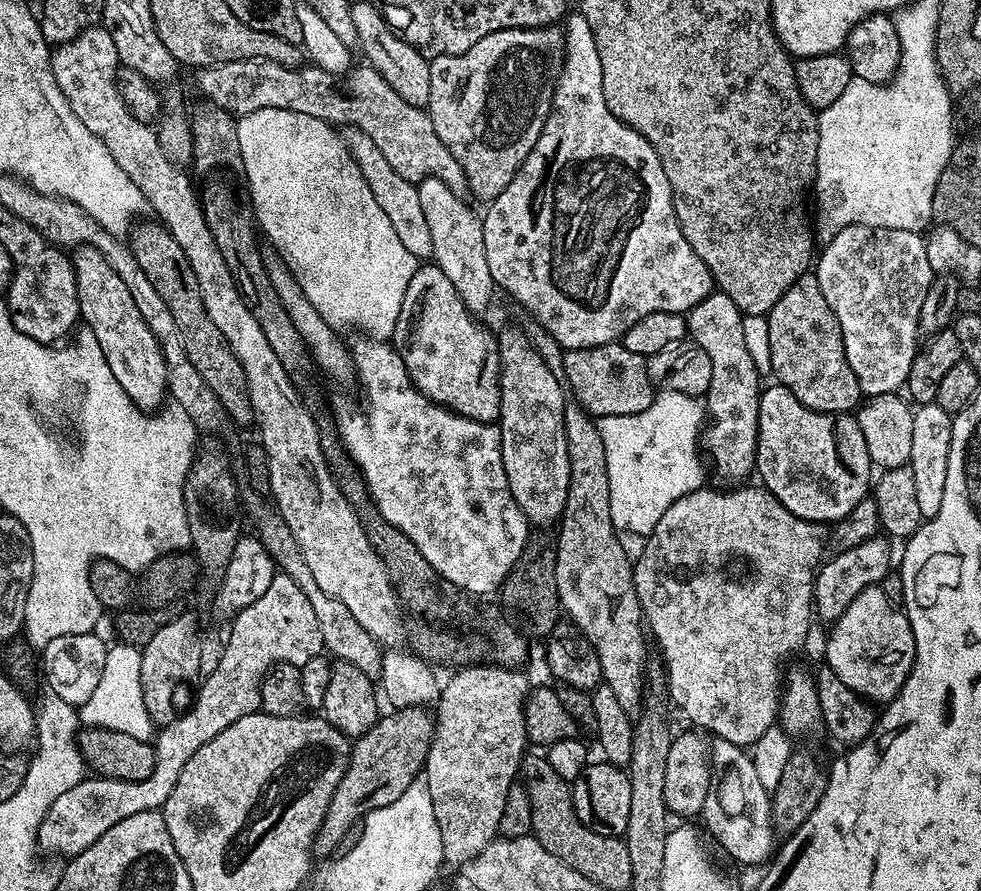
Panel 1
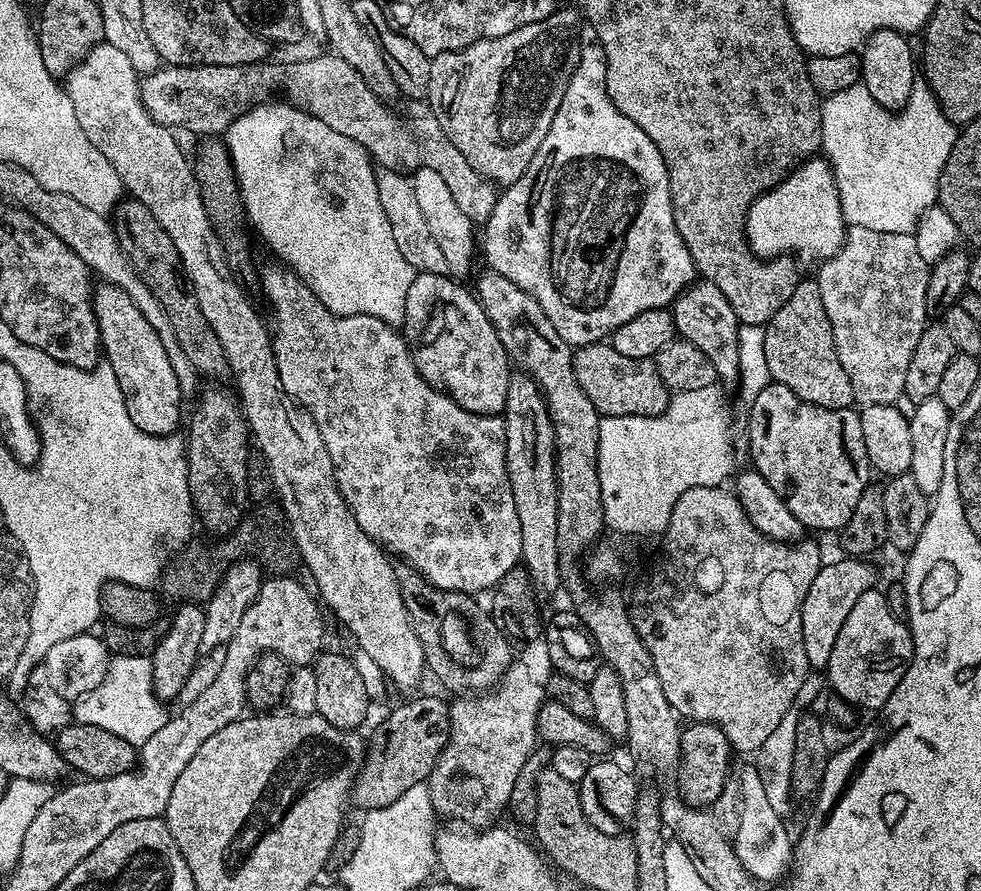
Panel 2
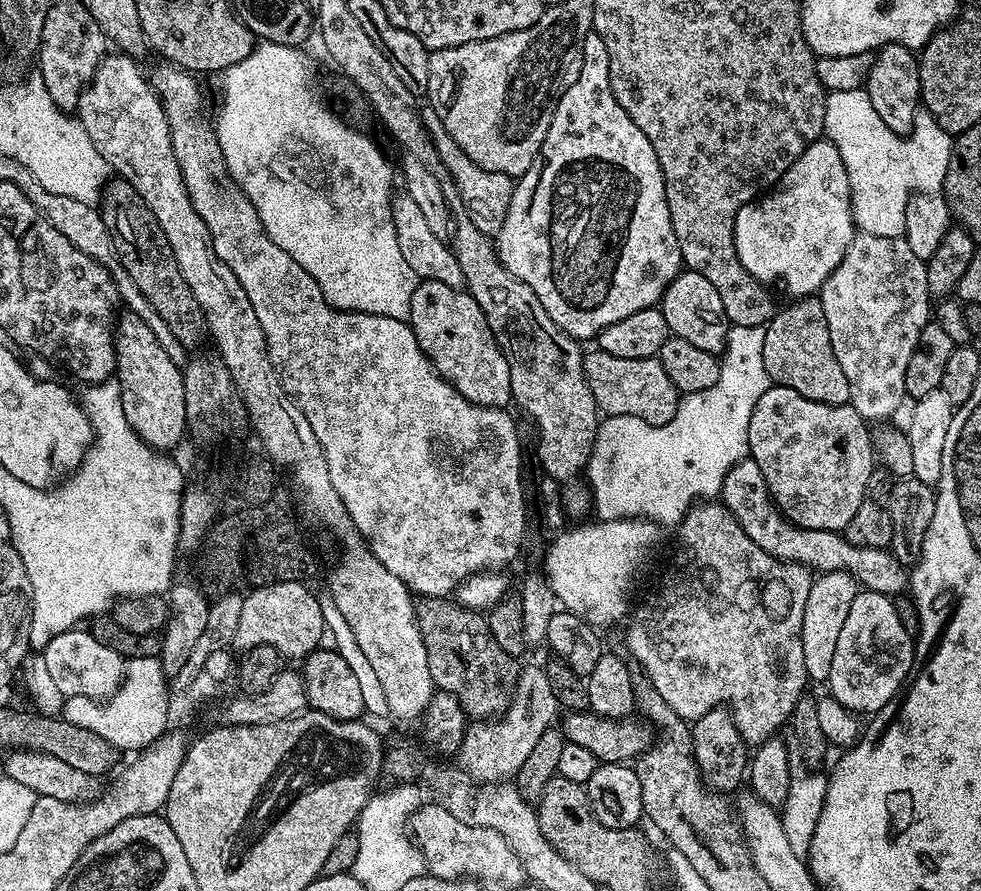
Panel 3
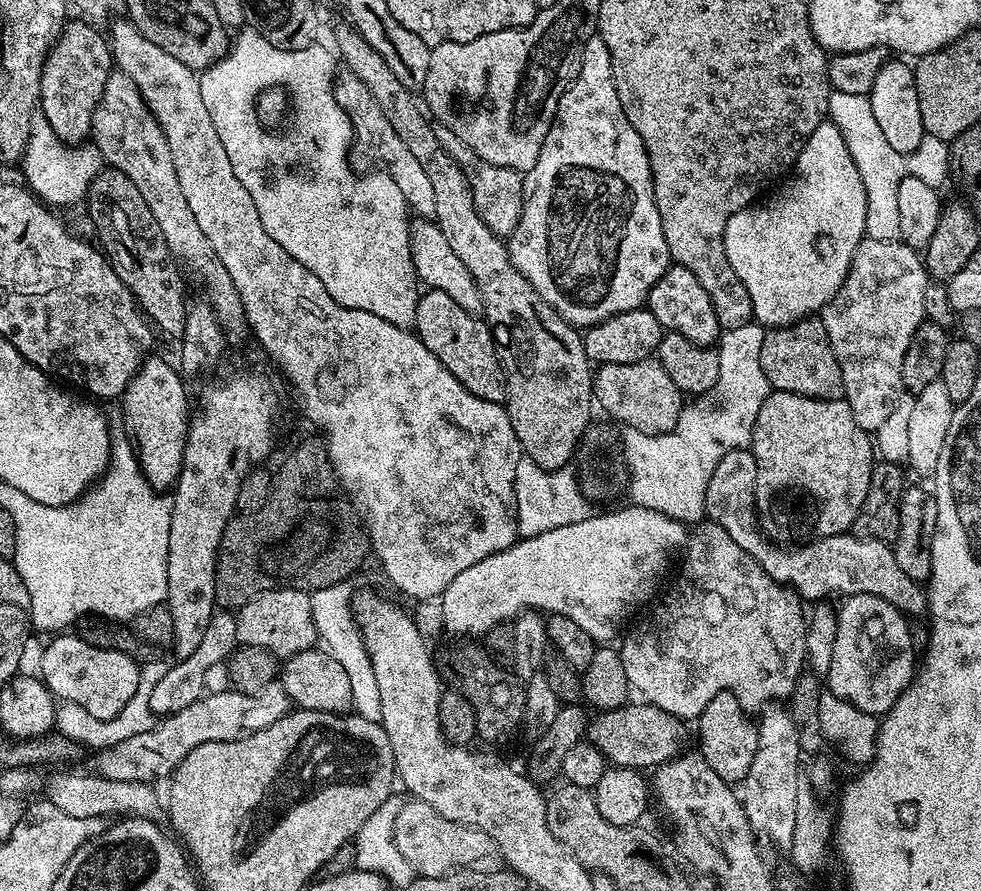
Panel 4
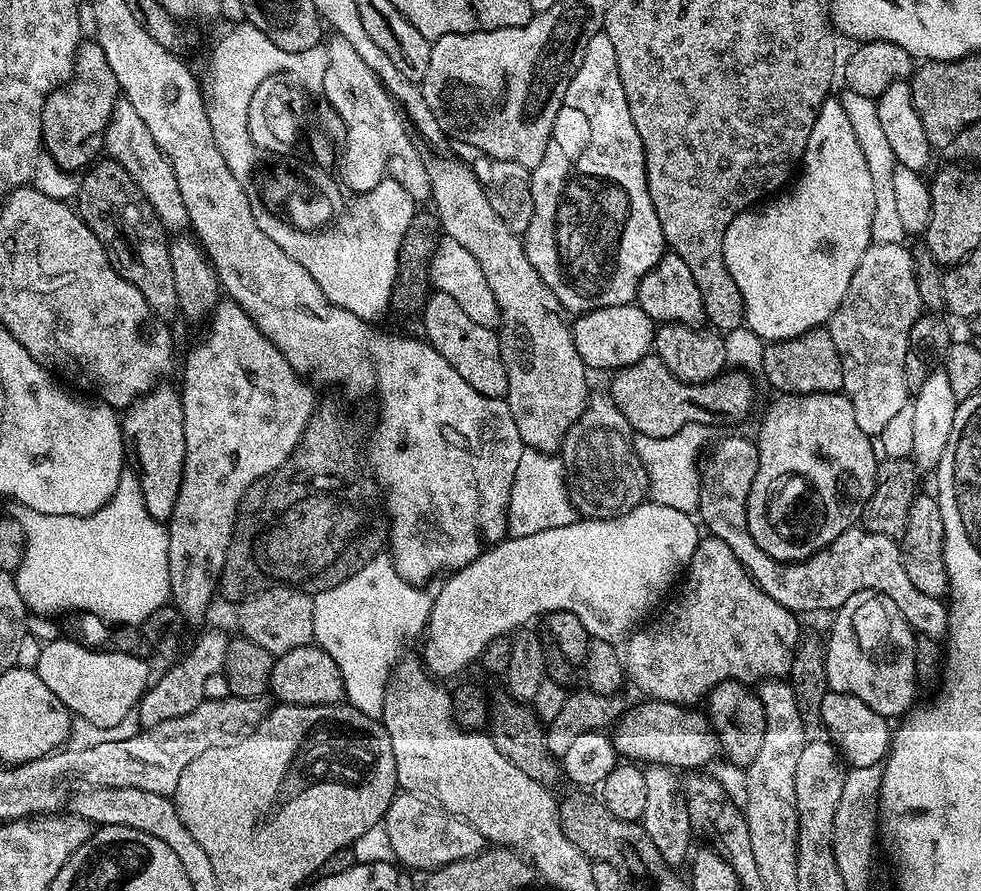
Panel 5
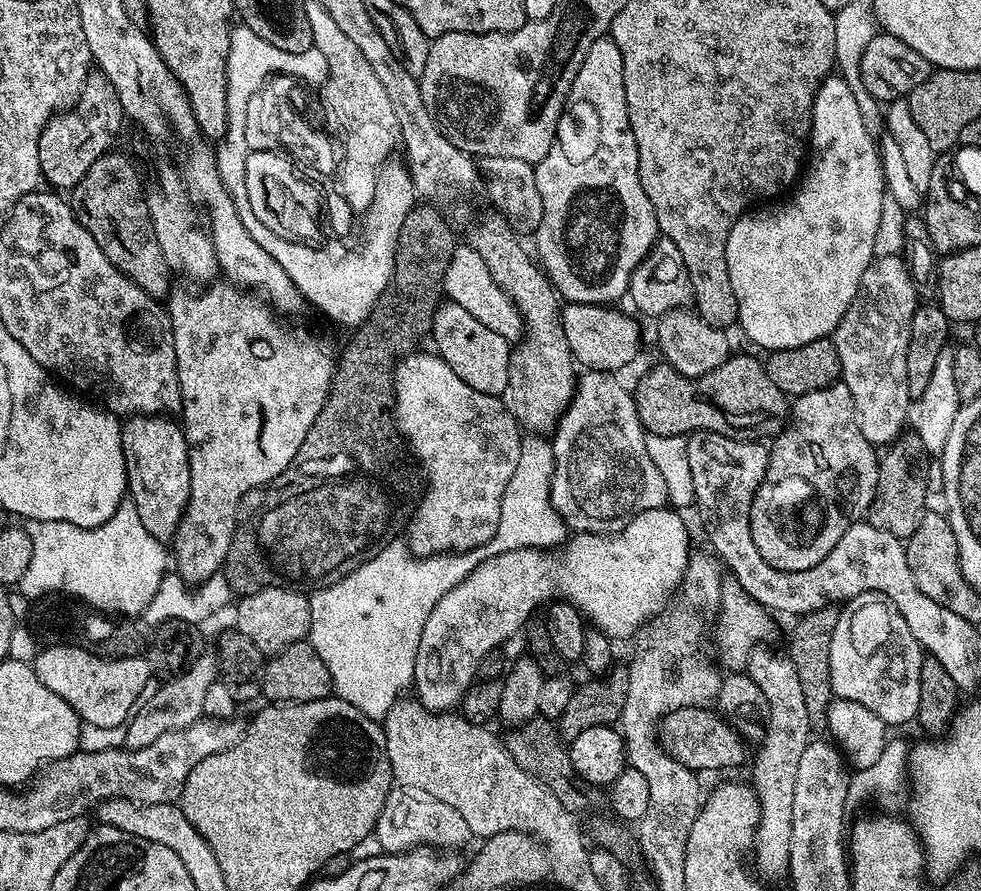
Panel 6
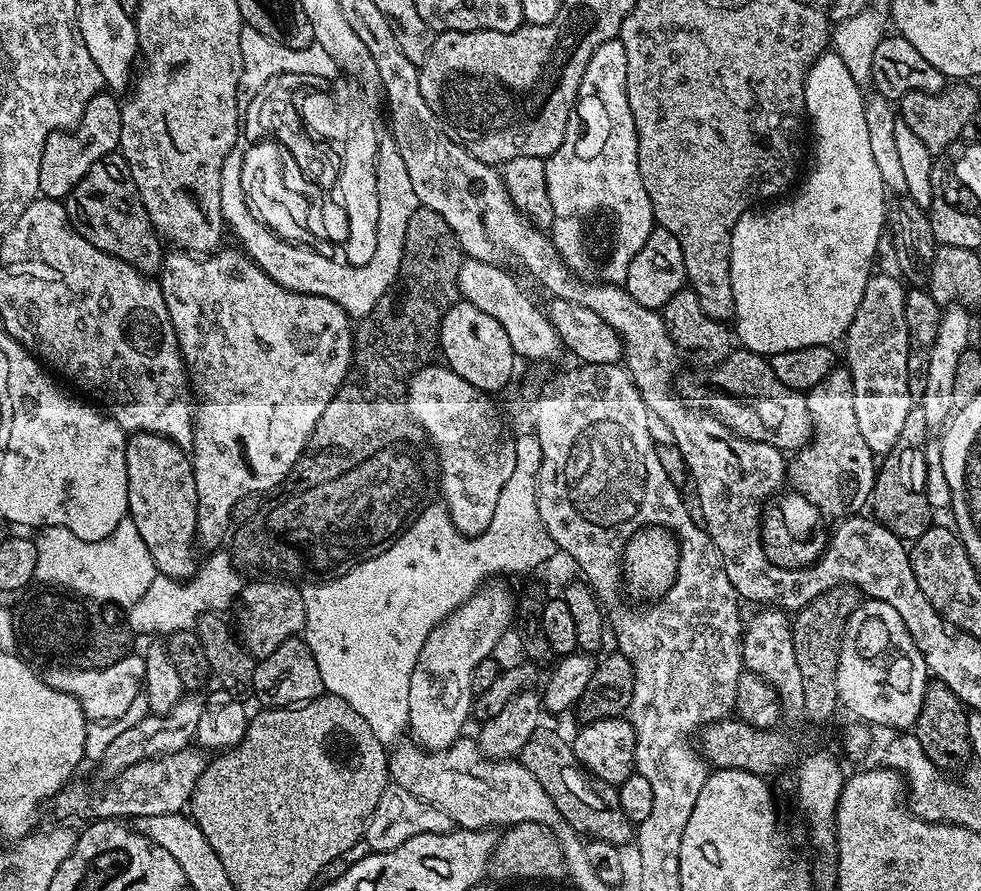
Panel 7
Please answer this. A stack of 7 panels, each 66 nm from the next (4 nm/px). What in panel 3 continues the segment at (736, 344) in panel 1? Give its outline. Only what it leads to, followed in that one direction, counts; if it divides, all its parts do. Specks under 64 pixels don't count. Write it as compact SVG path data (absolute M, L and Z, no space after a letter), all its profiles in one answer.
M681 270L665 290L658 307L666 318L669 333L675 339L691 342L693 346L698 346L698 350L723 353L730 325L722 306L722 297L707 278L702 278L702 274Z

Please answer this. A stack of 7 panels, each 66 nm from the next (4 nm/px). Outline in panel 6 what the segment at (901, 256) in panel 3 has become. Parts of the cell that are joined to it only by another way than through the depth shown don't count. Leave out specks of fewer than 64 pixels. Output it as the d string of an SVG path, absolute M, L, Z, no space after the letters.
M881 256L873 259L866 274L862 274L860 289L850 310L846 310L842 322L838 322L836 331L830 337L832 344L838 350L840 380L850 390L850 398L854 398L858 430L862 430L862 438L866 438L866 442L874 446L891 445L901 433L900 427L906 424L910 416L910 397L906 382L906 350L910 346L910 318L914 318L916 307L918 307L916 287L908 273L907 264L900 256Z

